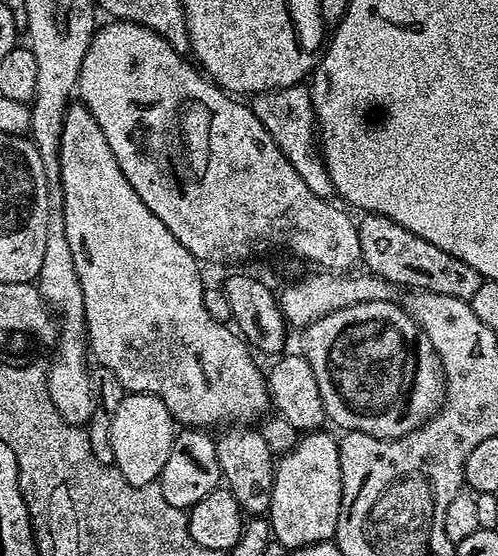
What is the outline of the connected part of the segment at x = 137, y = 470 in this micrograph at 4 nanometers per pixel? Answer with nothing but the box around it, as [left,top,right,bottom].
[110,394,178,487]

